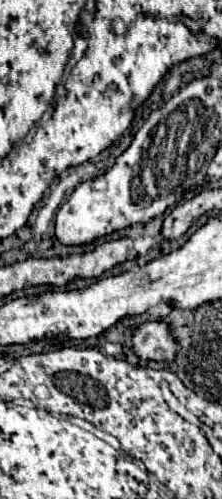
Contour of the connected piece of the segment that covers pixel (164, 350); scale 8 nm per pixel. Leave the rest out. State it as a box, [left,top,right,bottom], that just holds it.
[131,322,179,360]

